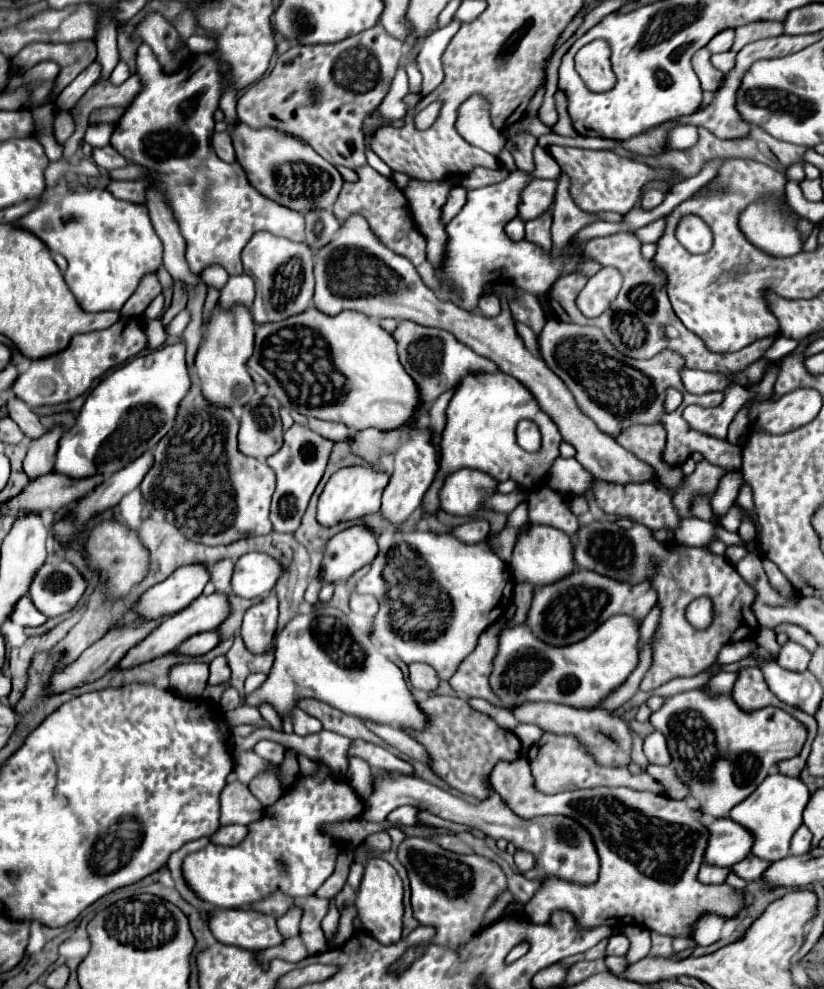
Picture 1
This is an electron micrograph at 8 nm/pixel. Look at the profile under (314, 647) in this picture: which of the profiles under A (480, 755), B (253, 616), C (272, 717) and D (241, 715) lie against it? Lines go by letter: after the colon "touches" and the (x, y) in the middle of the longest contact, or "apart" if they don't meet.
A: touches (425, 719)
B: touches (274, 640)
C: touches (276, 712)
D: touches (249, 705)

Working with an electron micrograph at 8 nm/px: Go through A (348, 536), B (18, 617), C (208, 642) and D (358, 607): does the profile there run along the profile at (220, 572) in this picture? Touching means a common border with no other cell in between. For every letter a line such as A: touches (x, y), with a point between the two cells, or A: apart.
A: apart
B: apart
C: apart
D: apart

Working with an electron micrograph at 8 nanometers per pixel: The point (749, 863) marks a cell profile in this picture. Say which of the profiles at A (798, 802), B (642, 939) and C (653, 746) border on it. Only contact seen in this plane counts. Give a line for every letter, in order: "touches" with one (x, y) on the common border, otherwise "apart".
A: touches (761, 857)
B: apart
C: apart

